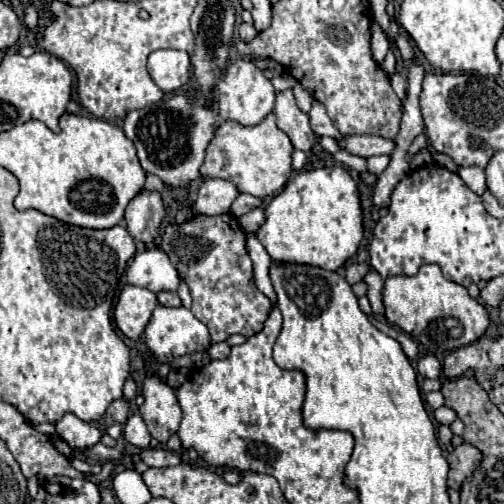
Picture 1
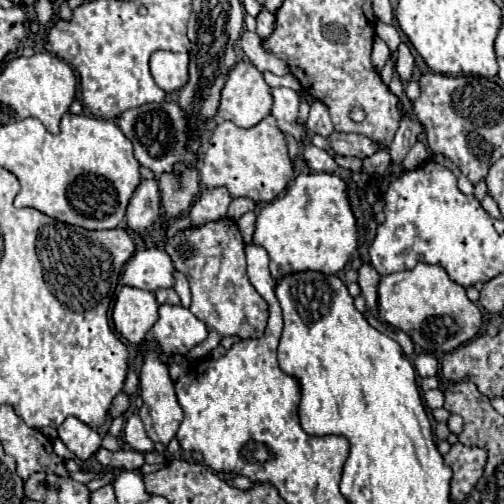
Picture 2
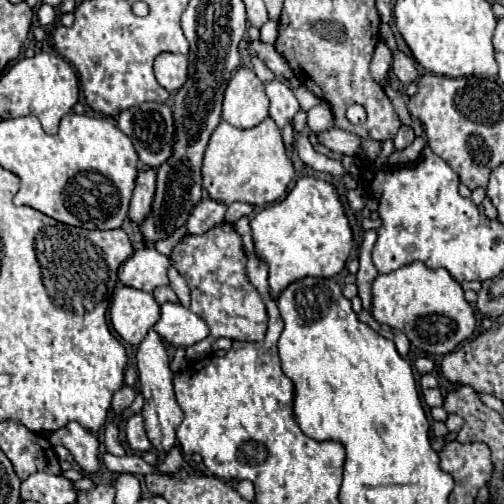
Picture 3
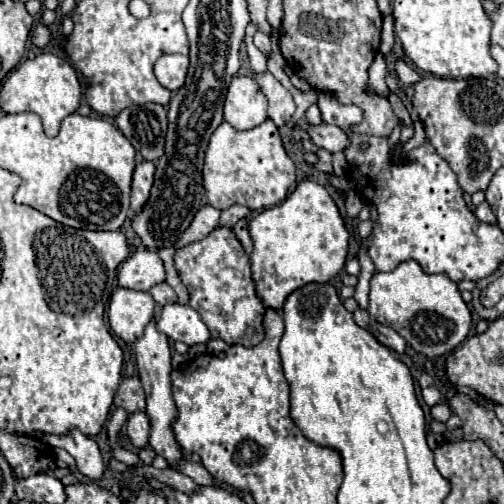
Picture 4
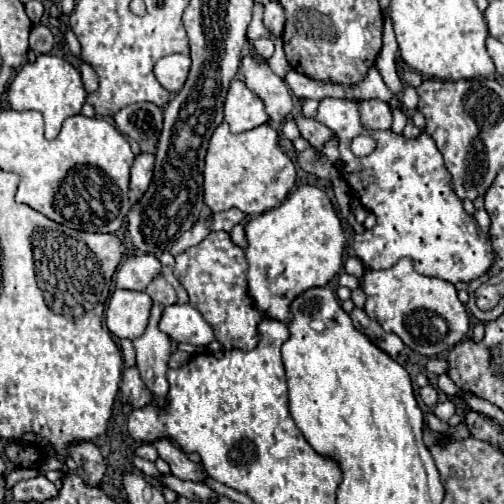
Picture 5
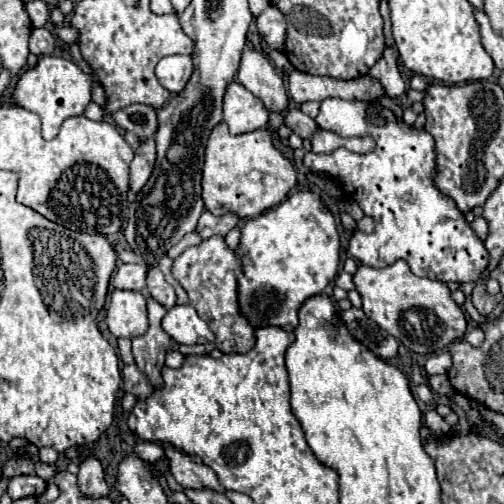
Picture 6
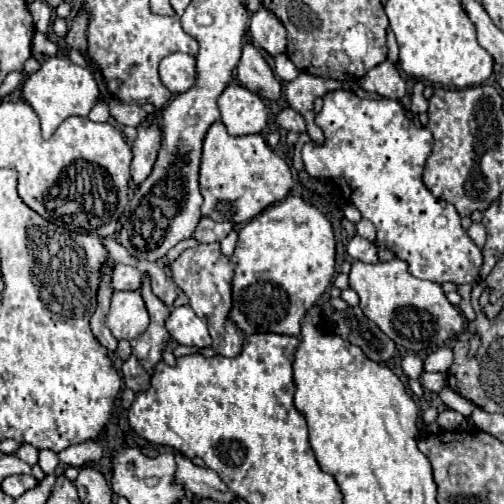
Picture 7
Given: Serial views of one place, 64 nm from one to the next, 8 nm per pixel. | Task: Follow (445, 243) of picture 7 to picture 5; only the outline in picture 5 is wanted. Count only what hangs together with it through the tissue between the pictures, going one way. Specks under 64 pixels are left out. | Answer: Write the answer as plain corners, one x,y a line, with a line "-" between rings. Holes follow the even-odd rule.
324,98
320,100
320,108
316,114
316,120
324,126
332,128
338,134
338,146
340,146
340,172
346,178
352,196
366,208
372,210
378,218
376,222
376,248
362,248
366,252
356,254
364,264
368,264
372,270
388,270
392,268
400,258
412,258
416,270
424,276
438,276
442,280
448,280
452,284
456,282
470,282
480,278
488,268
494,264
494,248
492,238
488,232
482,232
476,224
476,220
466,214
462,208
462,200
456,196
452,188
452,178
448,176
448,170
444,168
444,160
434,144
434,140
428,134
420,134
418,138
404,138
396,136
392,130
364,130
360,124
360,108
352,100
340,100
340,98
-
368,134
376,140
376,148
372,154
358,158
352,154
350,144
352,138

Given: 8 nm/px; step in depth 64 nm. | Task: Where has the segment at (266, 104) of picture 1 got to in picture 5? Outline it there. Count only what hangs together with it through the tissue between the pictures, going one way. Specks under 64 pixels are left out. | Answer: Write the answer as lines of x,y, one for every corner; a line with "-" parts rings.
240,78
232,80
226,94
224,120
230,124
232,132
246,132
268,122
264,102

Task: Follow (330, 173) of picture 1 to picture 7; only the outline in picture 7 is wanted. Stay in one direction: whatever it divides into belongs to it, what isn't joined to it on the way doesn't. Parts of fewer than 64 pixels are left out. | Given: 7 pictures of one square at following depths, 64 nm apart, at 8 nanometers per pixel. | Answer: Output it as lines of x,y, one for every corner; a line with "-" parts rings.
288,196
286,200
266,208
252,218
238,232
238,244
232,254
236,272
232,280
232,320
246,334
276,332
288,336
300,336
300,320
310,306
318,302
322,292
330,286
336,272
336,240
332,222
314,204
302,196

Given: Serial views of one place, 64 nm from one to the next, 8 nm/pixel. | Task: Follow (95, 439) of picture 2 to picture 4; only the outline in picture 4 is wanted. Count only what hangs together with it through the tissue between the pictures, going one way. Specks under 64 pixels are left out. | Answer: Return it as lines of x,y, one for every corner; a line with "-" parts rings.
72,428
72,432
66,432
64,436
50,434
50,436
46,436
46,442
52,446
64,448
76,460
78,470
86,478
98,480
102,476
104,462
102,462
98,444
90,436
84,436
78,428

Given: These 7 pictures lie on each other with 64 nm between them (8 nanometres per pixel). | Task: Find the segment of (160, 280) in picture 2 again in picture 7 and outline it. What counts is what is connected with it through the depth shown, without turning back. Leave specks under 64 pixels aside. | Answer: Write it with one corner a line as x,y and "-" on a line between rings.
116,264
112,272
112,288
114,290
140,290
142,272
134,266

